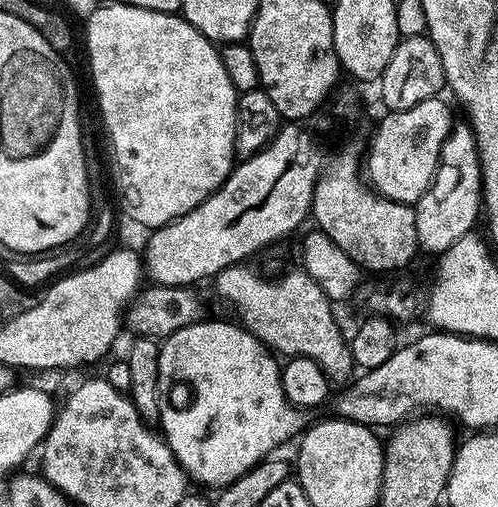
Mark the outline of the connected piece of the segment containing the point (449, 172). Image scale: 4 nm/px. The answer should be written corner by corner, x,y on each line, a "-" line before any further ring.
455,123
450,129
444,147
438,156
438,166
434,172
434,178
429,187
424,191
424,195
414,205
416,215
416,235
418,236
418,248
423,254
434,253
440,255
452,243
456,243
461,237
471,236
474,224
479,224
482,207
482,172
480,171
480,159
478,158
478,148
476,139
469,124

